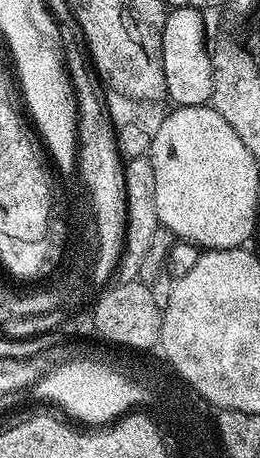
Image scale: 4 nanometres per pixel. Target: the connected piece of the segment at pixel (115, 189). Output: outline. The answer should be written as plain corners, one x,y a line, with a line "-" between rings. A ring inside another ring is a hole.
77,36
74,37
65,37
65,49
63,47
62,53
70,83
78,85
78,93
82,93
82,173
86,173
90,189
94,189
94,197
86,197
86,203
94,203
94,209
98,209
98,225
102,225
102,245
108,251
114,251
117,245
117,249
119,248
120,238
126,227
124,163
117,149
118,131
114,129
115,122
109,110
103,114
98,113
104,101
96,91
96,77
87,56
83,53
83,42
-
102,117
111,118
102,121

